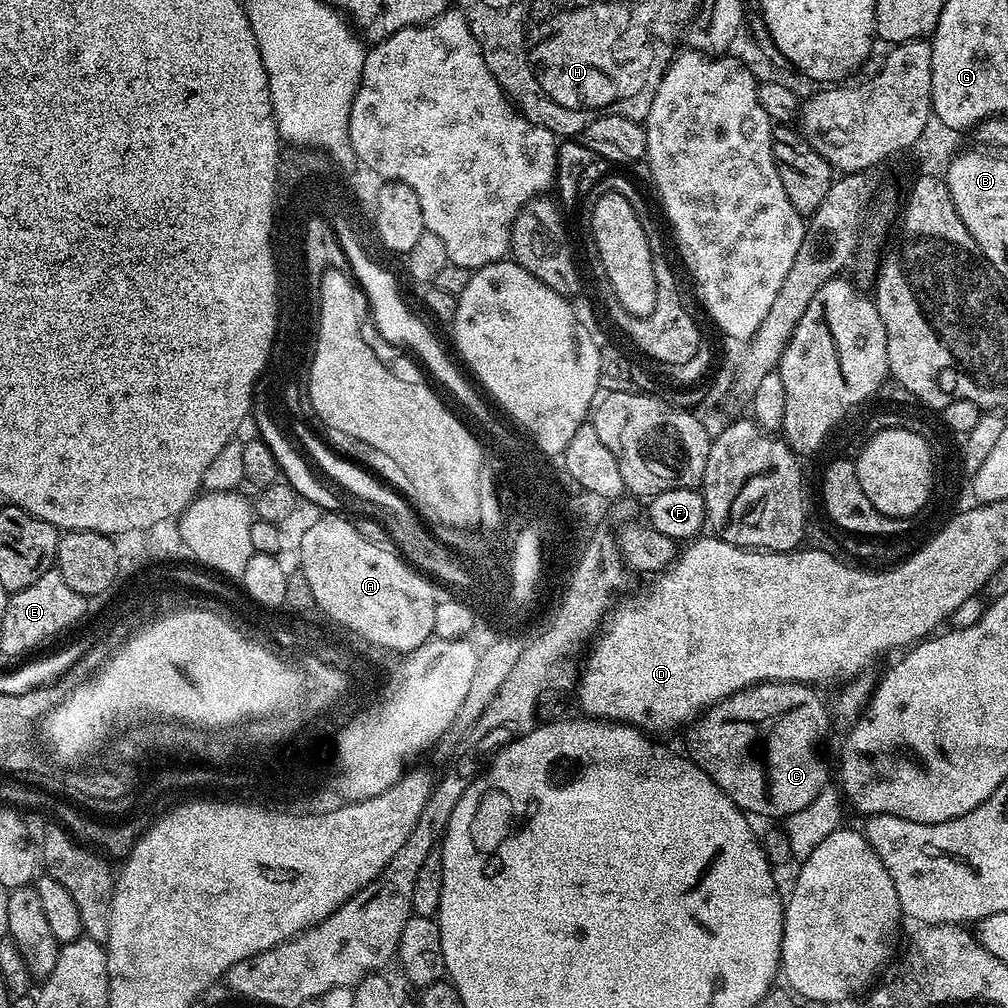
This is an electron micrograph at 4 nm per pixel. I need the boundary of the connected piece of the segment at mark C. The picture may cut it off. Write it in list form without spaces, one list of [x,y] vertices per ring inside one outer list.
[[[812,686],[804,691],[804,698],[800,698],[802,700],[800,714],[798,714],[798,708],[792,706],[782,714],[774,714],[762,720],[752,720],[746,724],[752,728],[750,752],[762,776],[764,806],[748,798],[746,790],[742,790],[742,782],[734,786],[726,784],[726,740],[720,742],[720,736],[718,736],[720,726],[714,726],[714,720],[720,722],[722,716],[712,714],[712,708],[705,708],[695,723],[687,729],[687,732],[689,731],[687,755],[740,807],[741,812],[760,818],[768,816],[787,818],[790,814],[803,810],[805,806],[810,806],[810,802],[814,802],[814,798],[818,798],[818,794],[830,784],[828,768],[824,765],[822,746],[814,746],[814,744],[825,743],[824,735],[828,732],[830,708],[820,701],[820,696],[816,692],[819,691]]]

